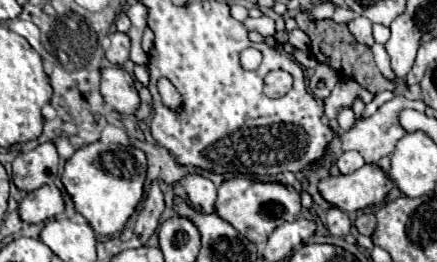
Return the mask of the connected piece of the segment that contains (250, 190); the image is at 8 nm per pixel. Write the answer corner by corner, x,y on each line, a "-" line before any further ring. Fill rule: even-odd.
235,177
219,187
215,213
221,219
229,221
243,237
251,239
255,245
261,245
267,241
275,227
283,225
285,221
297,219
297,215
301,213
301,197
293,187
283,183
261,183
255,179

